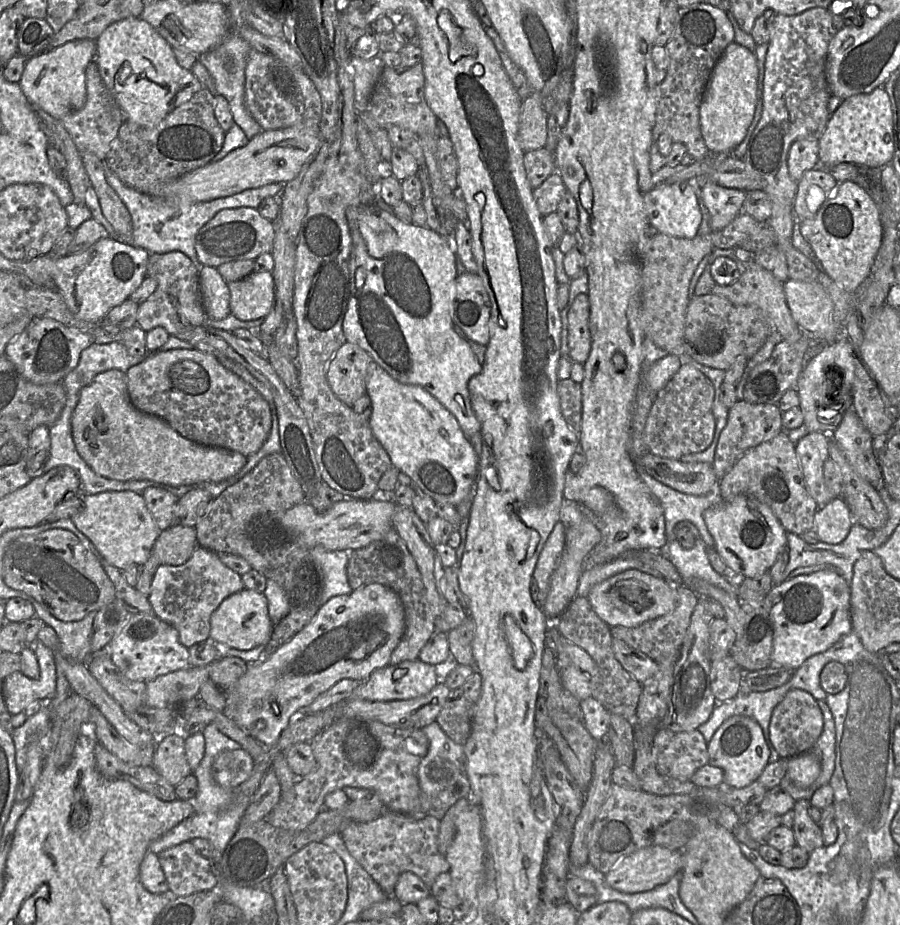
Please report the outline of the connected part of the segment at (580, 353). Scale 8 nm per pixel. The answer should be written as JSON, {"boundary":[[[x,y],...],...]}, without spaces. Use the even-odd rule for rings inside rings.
{"boundary":[[[588,294],[576,296],[568,312],[568,347],[571,361],[584,365],[591,350]]]}

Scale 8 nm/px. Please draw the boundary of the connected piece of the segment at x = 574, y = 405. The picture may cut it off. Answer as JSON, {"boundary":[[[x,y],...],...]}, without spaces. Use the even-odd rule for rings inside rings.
{"boundary":[[[558,380],[558,395],[562,415],[577,435],[582,430],[581,384],[571,380]]]}

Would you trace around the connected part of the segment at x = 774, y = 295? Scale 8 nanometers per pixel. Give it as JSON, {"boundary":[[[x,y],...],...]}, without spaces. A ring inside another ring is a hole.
{"boundary":[[[752,258],[747,262],[744,272],[736,282],[726,286],[716,284],[711,294],[721,296],[735,305],[754,305],[759,307],[769,317],[773,324],[773,329],[776,329],[783,339],[796,342],[802,337],[803,332],[794,320],[787,304],[784,283],[770,271],[757,264]]]}

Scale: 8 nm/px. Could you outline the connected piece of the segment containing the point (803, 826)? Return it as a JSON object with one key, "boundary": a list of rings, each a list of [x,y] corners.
{"boundary":[[[799,800],[795,802],[793,832],[796,845],[811,853],[815,849],[824,846],[822,829],[809,815],[810,802]]]}

